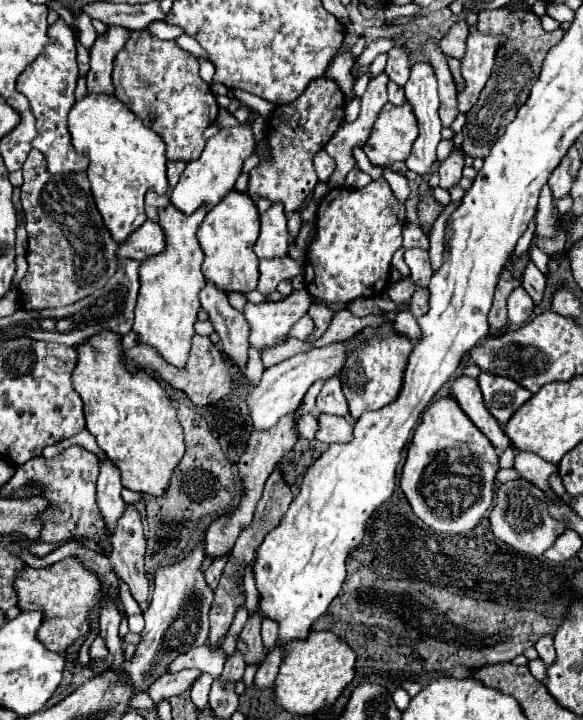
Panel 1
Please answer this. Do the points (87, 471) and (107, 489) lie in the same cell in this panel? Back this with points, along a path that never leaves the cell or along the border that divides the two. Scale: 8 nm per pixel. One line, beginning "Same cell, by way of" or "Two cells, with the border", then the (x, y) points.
Two cells, with the border (100, 460), (99, 477), (97, 480), (97, 504), (100, 508), (100, 513), (102, 519), (104, 520), (104, 525), (107, 528), (109, 536)

